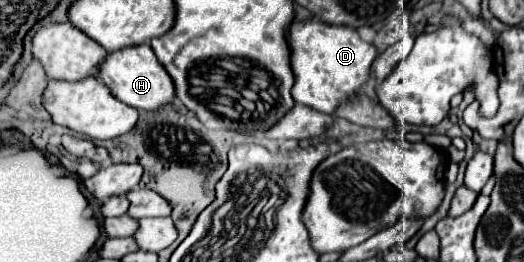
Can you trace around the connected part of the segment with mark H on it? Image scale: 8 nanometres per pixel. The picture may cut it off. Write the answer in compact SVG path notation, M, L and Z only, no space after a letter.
M146 43L108 53L106 59L100 63L96 77L100 77L100 81L110 89L110 93L118 101L122 101L134 109L154 111L154 109L162 107L164 103L174 101L174 83L172 83L170 75L162 69L158 59L154 57L154 51L150 49L150 45L146 45Z

